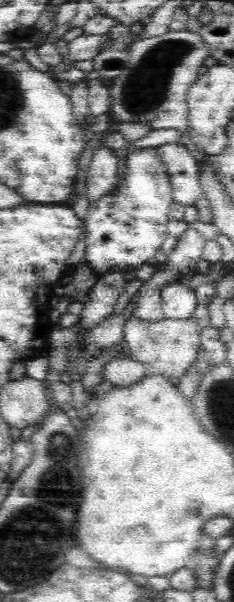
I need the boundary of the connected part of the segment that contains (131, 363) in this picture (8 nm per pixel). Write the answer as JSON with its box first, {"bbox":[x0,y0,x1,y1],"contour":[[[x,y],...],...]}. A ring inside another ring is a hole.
{"bbox":[102,355,145,388],"contour":[[[128,355],[107,362],[102,374],[108,386],[122,388],[138,384],[145,376],[144,363],[131,359]]]}

